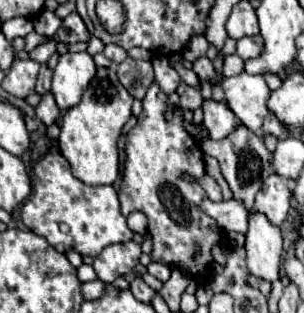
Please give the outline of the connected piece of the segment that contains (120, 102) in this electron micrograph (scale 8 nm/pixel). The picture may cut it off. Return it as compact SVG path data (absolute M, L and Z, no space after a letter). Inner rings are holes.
M97 67L97 75L93 77L87 91L83 93L81 103L71 107L63 115L61 135L59 135L59 151L69 161L75 177L79 177L83 183L87 183L87 185L113 185L119 179L119 147L117 147L117 141L121 137L123 125L131 117L131 103L133 103L133 97L119 83L119 79L115 75L115 67L111 67L111 69Z

